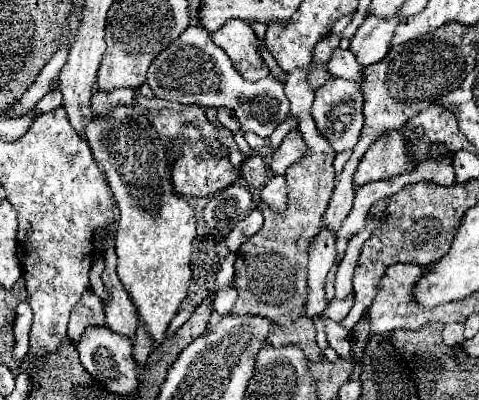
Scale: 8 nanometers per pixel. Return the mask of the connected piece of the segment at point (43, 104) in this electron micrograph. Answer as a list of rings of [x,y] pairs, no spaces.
[[[49,92],[49,94],[45,94],[45,96],[41,98],[41,102],[33,108],[33,112],[35,112],[35,114],[49,112],[49,110],[61,106],[61,102],[63,102],[63,100],[61,100],[61,94],[59,94],[59,92]]]

